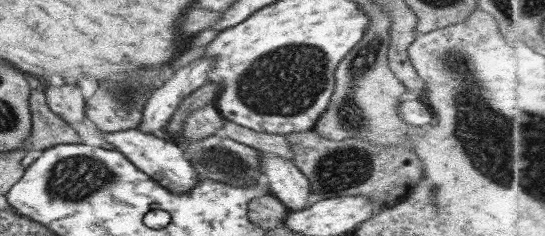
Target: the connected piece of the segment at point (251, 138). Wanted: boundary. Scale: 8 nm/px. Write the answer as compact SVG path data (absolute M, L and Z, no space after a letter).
M224 119L219 134L259 150L261 153L275 154L277 156L293 160L294 154L285 135L269 134L245 128Z

